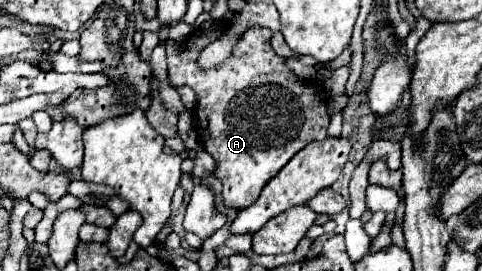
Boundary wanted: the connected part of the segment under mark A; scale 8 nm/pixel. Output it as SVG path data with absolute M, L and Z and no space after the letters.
M224 27L220 31L214 29L204 29L204 31L194 31L194 35L184 43L184 45L174 45L172 41L166 43L166 53L168 53L168 77L174 87L190 87L196 91L196 107L194 115L198 121L198 137L204 145L204 149L214 157L216 169L214 177L220 179L222 183L222 203L228 209L244 209L252 205L254 199L258 199L262 187L298 153L304 145L310 141L320 141L326 139L326 129L328 129L328 113L326 113L326 99L316 97L318 87L304 85L286 65L284 59L274 53L270 47L270 29L262 27L252 27L248 29L236 47L232 49L230 59L214 69L200 69L196 67L198 53L218 39L224 33Z

